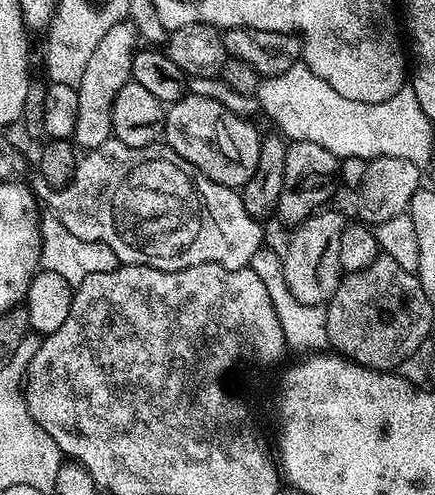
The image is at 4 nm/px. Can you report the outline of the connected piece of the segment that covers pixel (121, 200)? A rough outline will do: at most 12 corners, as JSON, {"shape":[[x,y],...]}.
{"shape":[[164,142],[87,149],[37,197],[120,264],[247,268],[237,189]]}

